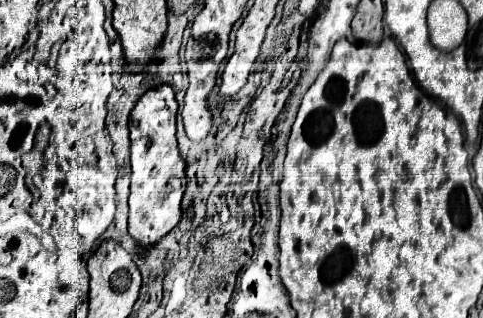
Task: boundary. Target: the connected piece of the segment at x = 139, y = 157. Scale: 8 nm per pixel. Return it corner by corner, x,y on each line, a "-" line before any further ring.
160,83
158,87
148,89
134,105
130,113
130,151
134,171
142,175
140,181
132,181
130,185
130,219
128,231
140,245
158,243
168,231
172,231
180,221
180,201
184,189
172,189
170,179
176,175
184,175
186,163
178,153
176,141
176,111
178,103
174,99
174,91
168,83

